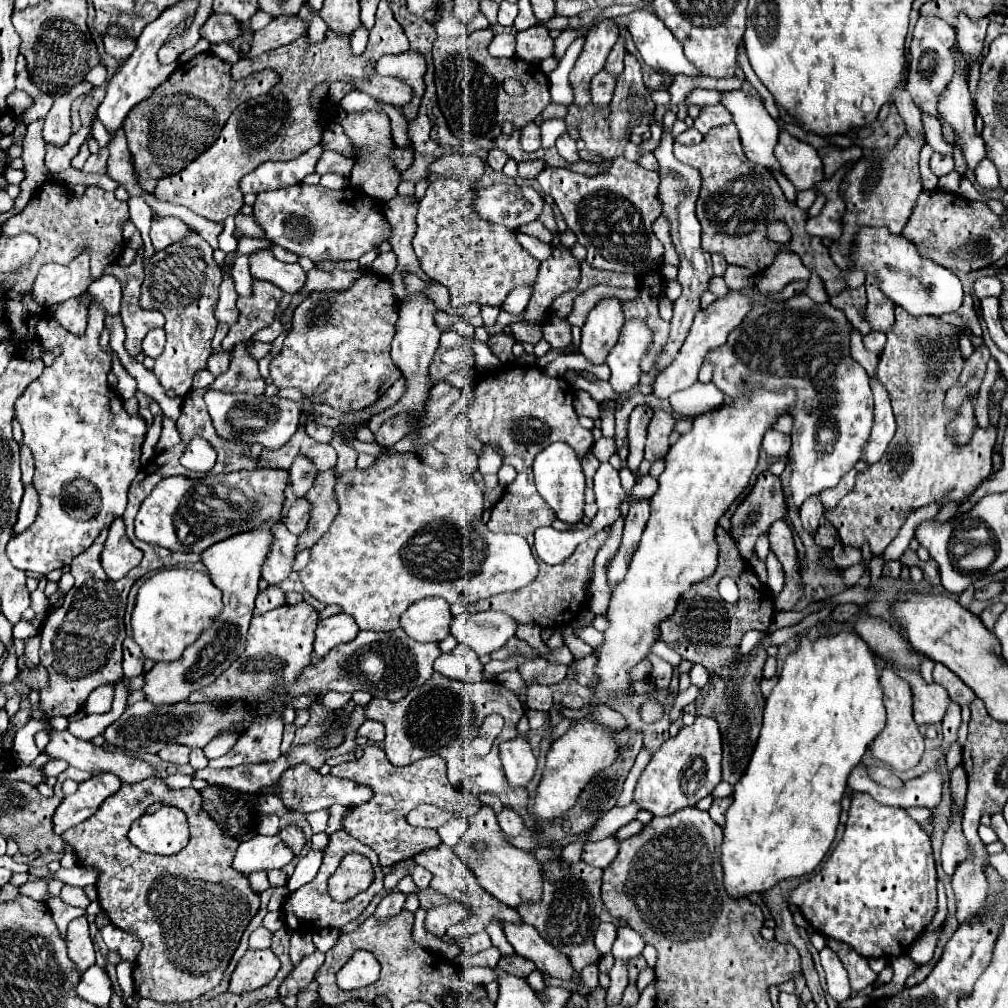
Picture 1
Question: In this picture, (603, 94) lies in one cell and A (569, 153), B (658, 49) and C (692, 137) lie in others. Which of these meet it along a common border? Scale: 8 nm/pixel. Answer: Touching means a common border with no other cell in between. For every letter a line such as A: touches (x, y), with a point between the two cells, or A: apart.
A: apart
B: apart
C: apart

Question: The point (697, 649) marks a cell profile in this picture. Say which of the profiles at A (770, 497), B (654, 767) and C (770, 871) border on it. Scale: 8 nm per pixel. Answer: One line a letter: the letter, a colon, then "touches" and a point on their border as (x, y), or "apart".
A: touches (737, 548)
B: touches (721, 739)
C: touches (755, 744)

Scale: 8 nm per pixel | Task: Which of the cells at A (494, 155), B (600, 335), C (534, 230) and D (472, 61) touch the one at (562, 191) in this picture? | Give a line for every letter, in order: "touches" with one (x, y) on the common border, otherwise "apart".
A: apart
B: touches (622, 310)
C: apart
D: touches (579, 172)

